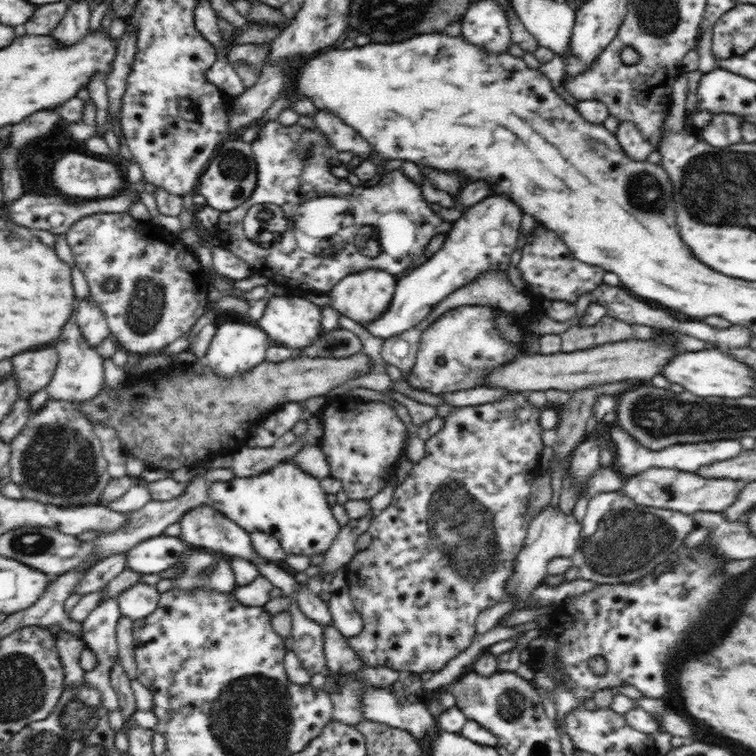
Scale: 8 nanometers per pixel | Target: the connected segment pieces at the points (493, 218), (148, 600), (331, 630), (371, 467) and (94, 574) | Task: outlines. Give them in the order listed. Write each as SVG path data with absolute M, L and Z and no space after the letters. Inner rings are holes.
M494 193L463 209L462 216L452 222L452 228L440 250L418 268L397 279L394 296L386 312L364 327L372 335L382 339L402 334L421 323L456 288L474 282L480 272L508 270L510 260L518 254L516 248L522 215L518 204L500 193Z
M138 582L127 588L117 597L121 616L128 616L130 620L143 620L158 608L160 592L156 586Z
M330 624L324 632L325 664L332 673L351 673L363 666L359 656L349 646L348 638L337 628Z
M351 399L342 407L335 407L330 402L319 417L324 434L318 445L321 446L328 461L329 476L341 481L343 491L349 500L370 501L380 490L384 490L394 477L397 460L403 450L403 443L407 440L406 424L398 417L396 410L384 402L360 403Z
M120 552L120 554L114 554L110 558L104 558L92 564L77 582L73 592L84 596L105 587L122 570L126 569L126 555L127 552Z

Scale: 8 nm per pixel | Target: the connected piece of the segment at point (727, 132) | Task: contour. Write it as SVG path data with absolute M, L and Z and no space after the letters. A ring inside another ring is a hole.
M728 113L714 114L711 121L699 131L704 142L715 147L727 147L742 142L742 117Z

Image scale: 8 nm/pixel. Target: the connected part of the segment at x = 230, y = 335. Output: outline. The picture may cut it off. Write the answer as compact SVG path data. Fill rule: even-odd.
M229 321L217 324L217 329L207 353L200 358L202 365L210 366L216 376L223 378L238 377L256 368L265 360L266 350L272 344L269 336L257 324Z

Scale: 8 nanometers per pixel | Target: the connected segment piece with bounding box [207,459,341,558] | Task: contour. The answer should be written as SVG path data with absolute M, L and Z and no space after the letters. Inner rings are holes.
M293 459L274 466L272 470L268 470L264 474L246 476L246 478L233 476L228 482L216 481L210 483L207 504L214 511L227 516L246 532L252 533L259 530L271 534L278 539L287 554L297 554L298 556L310 556L311 558L318 556L318 554L325 554L341 528L334 519L332 508L328 504L327 495L320 484L320 480L300 470Z

